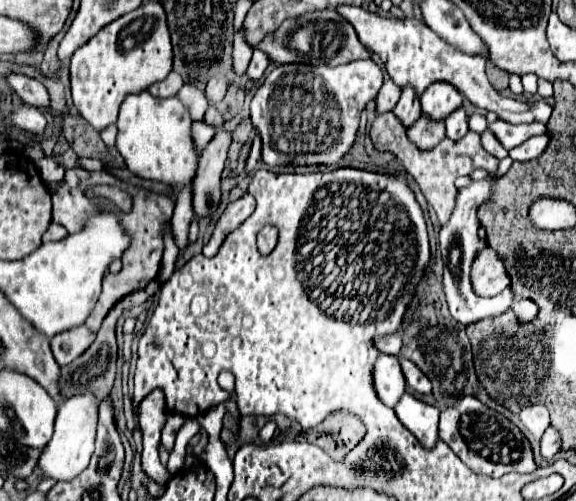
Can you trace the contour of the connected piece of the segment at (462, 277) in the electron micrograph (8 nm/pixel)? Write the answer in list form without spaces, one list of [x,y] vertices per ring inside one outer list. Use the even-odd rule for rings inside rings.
[[[509,156],[501,160],[501,166],[495,174],[491,174],[487,180],[475,182],[467,188],[459,190],[459,202],[455,206],[455,214],[451,216],[451,220],[447,222],[447,226],[441,228],[439,232],[439,250],[445,262],[445,270],[443,270],[443,284],[445,284],[445,294],[447,294],[447,304],[449,304],[449,312],[451,316],[461,322],[461,324],[471,324],[477,320],[483,320],[487,316],[495,316],[505,312],[509,306],[513,306],[513,294],[508,287],[506,296],[496,296],[491,298],[483,298],[475,294],[473,284],[471,284],[471,264],[477,256],[479,250],[487,246],[485,240],[481,240],[477,233],[477,206],[483,204],[485,200],[489,200],[491,196],[491,182],[493,178],[501,176],[507,172],[507,162],[513,162]]]

